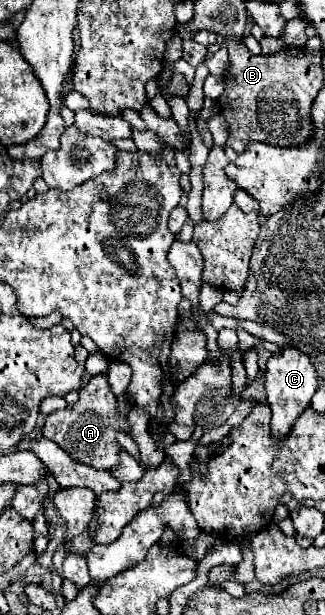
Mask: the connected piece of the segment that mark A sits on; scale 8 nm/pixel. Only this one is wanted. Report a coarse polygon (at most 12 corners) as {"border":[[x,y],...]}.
{"border":[[107,375],[79,401],[45,419],[43,435],[79,463],[119,463],[117,417]]}

